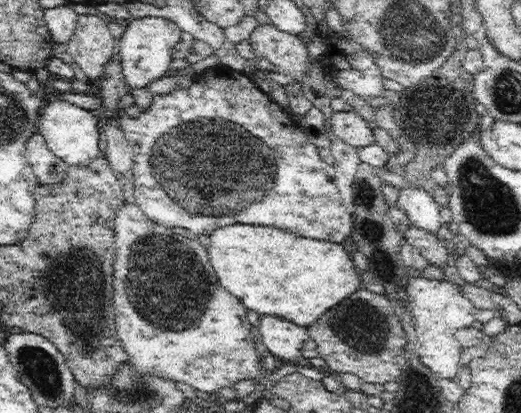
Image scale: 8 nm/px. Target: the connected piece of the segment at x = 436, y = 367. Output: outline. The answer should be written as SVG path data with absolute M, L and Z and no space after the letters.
M411 278L406 282L406 290L410 297L410 309L416 331L416 354L420 362L429 368L435 377L442 381L456 381L461 365L461 344L455 334L475 322L476 306L447 281L435 279Z

